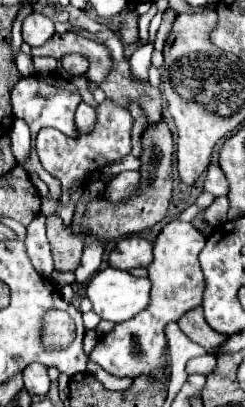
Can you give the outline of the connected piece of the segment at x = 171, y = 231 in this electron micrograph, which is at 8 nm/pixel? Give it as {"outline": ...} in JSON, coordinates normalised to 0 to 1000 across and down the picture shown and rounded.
{"outline":[[[702,541],[645,575],[629,600],[629,644],[604,654],[604,678],[620,688],[620,742],[555,781],[473,796],[441,821],[424,821],[367,870],[367,885],[400,889],[433,914],[498,929],[612,924],[629,939],[678,939],[678,801],[727,791],[767,762],[824,747],[833,722],[833,673],[808,649],[808,624],[833,609],[841,585],[776,550],[743,541]]]}

